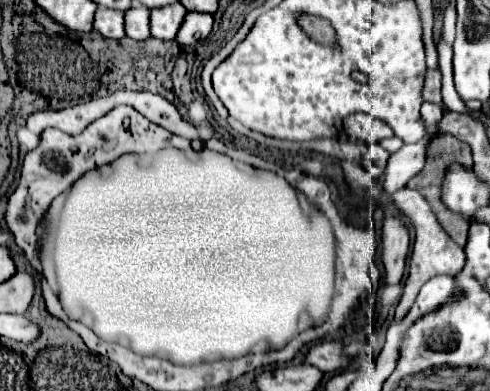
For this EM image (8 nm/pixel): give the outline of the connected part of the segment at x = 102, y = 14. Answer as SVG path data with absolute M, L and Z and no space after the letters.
M97 8L93 30L99 32L103 38L123 38L123 12L109 10L109 8Z

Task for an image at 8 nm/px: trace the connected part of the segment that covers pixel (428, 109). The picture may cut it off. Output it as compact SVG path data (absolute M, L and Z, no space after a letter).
M423 102L421 106L421 116L427 124L427 130L429 130L429 136L435 136L437 134L437 122L441 120L441 108L437 104L431 104L431 102Z

